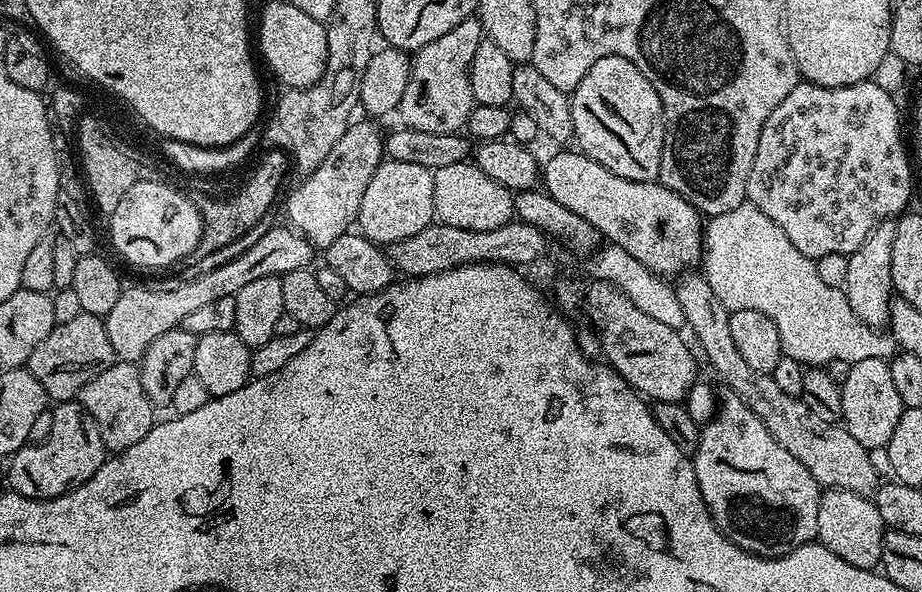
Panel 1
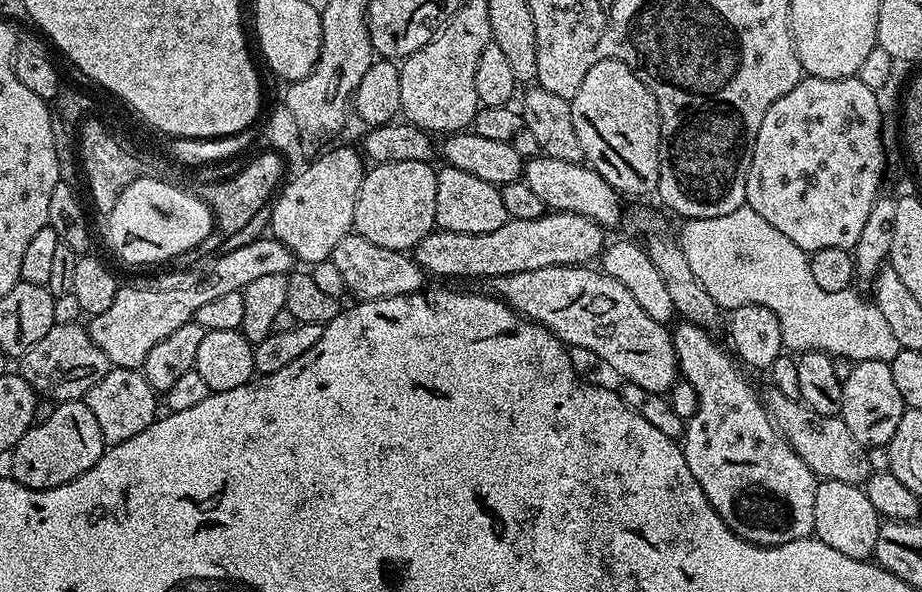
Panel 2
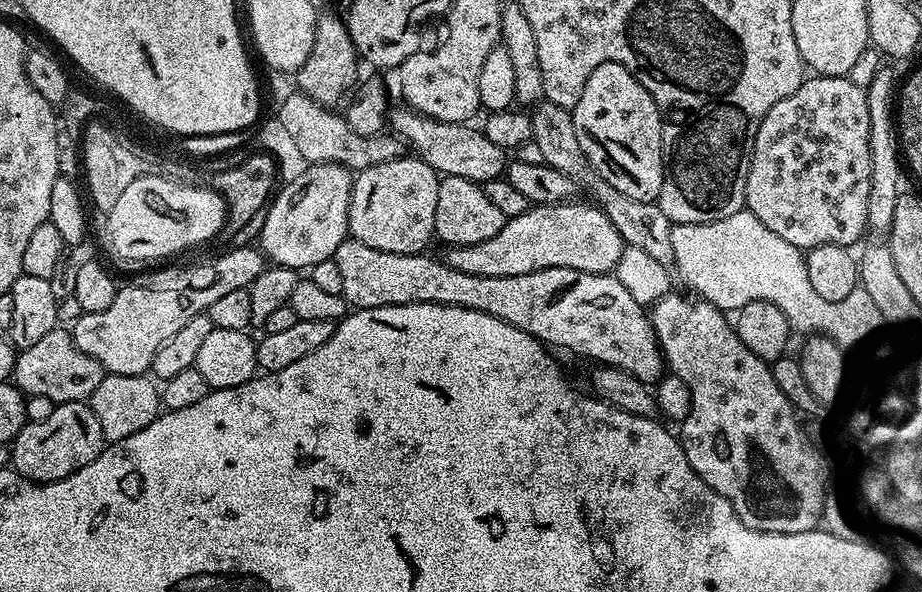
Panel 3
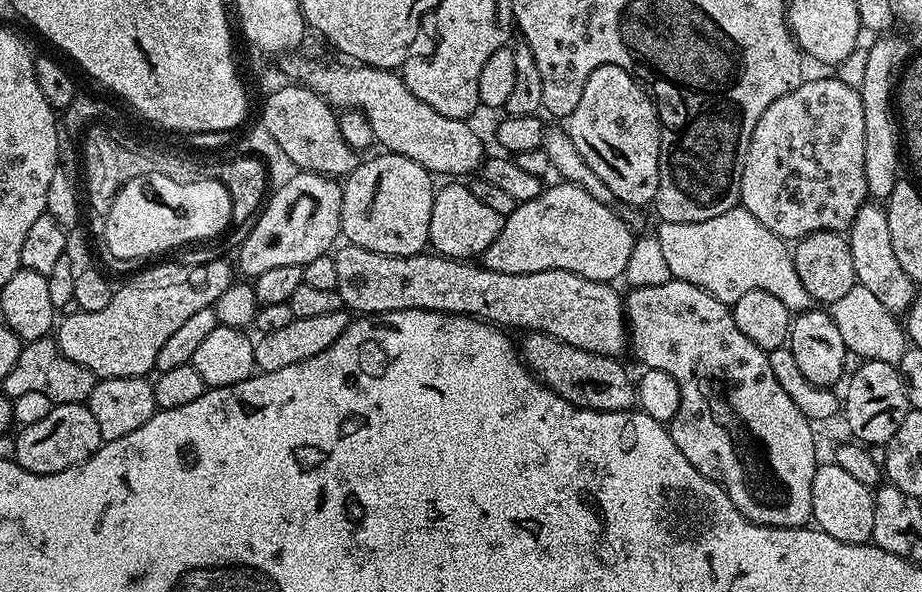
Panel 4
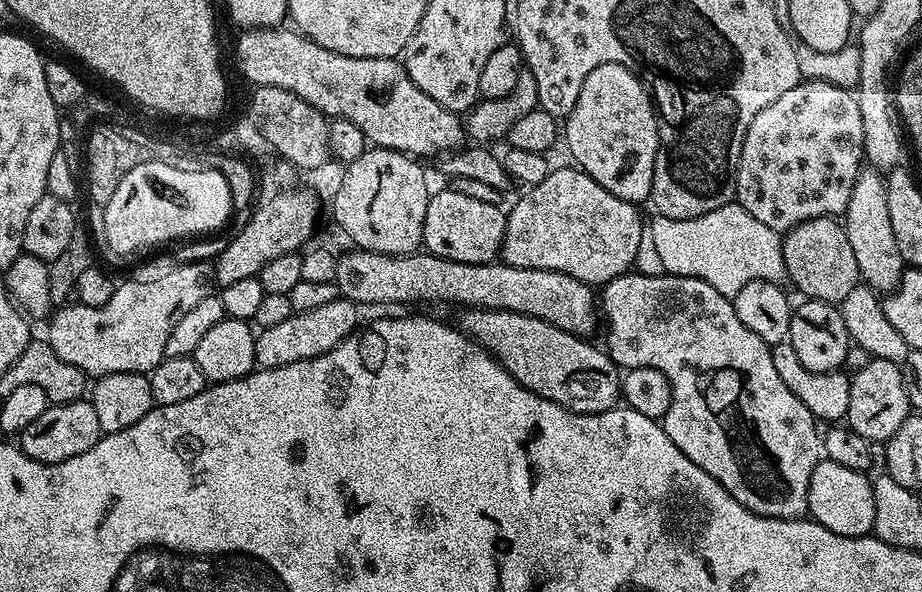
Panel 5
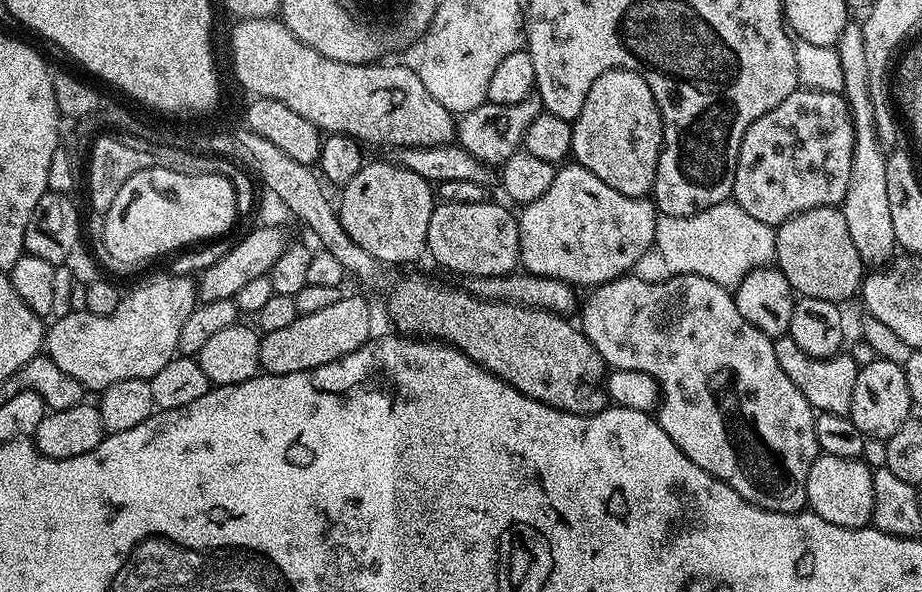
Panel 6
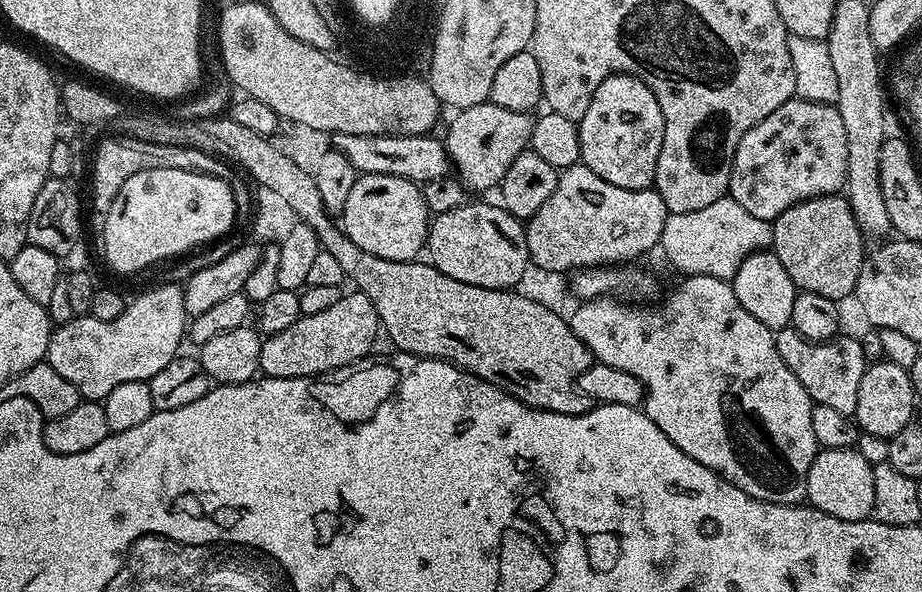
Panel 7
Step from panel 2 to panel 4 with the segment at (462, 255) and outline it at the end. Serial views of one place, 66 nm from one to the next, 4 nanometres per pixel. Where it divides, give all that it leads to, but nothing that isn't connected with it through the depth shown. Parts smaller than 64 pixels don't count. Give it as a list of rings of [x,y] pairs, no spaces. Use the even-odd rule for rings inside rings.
[[[557,183],[553,188],[545,187],[538,198],[517,203],[516,209],[509,216],[504,217],[504,225],[498,234],[498,238],[494,238],[494,242],[490,242],[490,246],[484,251],[483,267],[498,270],[498,274],[534,274],[542,270],[566,270],[570,274],[578,274],[582,278],[590,278],[591,280],[616,282],[617,279],[619,281],[626,270],[626,262],[630,262],[630,250],[634,243],[634,235],[632,236],[631,230],[628,229],[627,222],[615,212],[616,208],[613,205],[598,202],[597,199],[592,198],[586,190],[579,188],[576,184]]]

